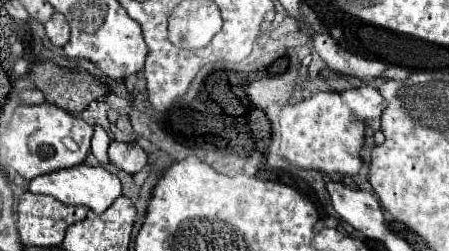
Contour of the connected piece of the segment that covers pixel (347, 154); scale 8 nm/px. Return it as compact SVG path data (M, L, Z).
M372 86L352 88L342 94L318 92L300 104L284 106L280 112L280 152L300 168L354 176L362 164L360 148L364 144L364 126L368 120L380 118L386 106L382 94Z

